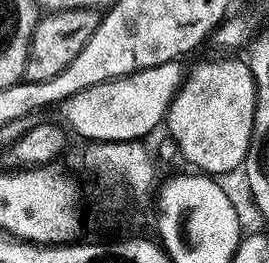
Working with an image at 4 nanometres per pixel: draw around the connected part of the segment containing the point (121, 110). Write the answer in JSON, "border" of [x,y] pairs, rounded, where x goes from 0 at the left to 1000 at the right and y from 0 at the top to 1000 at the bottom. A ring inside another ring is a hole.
{"border":[[[665,224],[572,259],[520,262],[465,293],[413,297],[275,354],[230,395],[242,468],[327,540],[524,536],[613,460],[628,395],[665,350],[691,259]]]}

